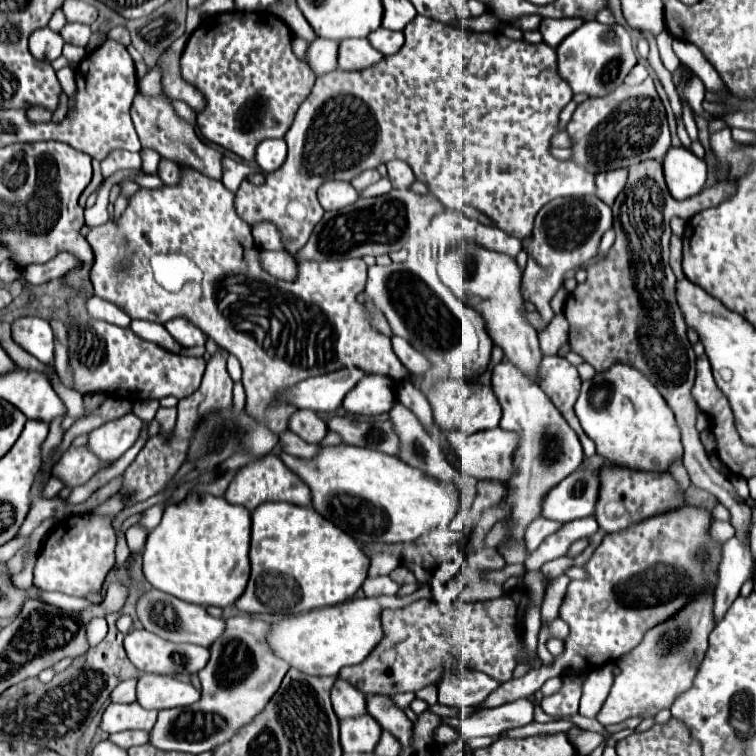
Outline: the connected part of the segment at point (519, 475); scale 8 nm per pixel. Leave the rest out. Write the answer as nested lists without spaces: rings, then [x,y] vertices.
[[[505,361],[493,369],[491,387],[503,407],[499,427],[519,435],[519,443],[513,453],[515,471],[505,481],[505,485],[509,485],[509,495],[503,503],[509,507],[509,513],[501,519],[511,525],[507,539],[497,547],[497,551],[507,563],[523,563],[527,557],[525,531],[529,523],[541,517],[541,503],[551,487],[583,465],[583,447],[577,433],[569,427],[569,423],[565,423],[565,417],[557,411],[557,407],[553,407],[553,401],[545,395],[545,391],[541,391],[541,387],[513,363]]]

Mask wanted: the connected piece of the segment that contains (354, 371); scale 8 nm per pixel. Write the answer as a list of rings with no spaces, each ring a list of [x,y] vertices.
[[[343,367],[333,373],[309,377],[297,383],[289,393],[283,395],[285,401],[297,405],[299,409],[311,409],[315,413],[335,411],[345,395],[365,377],[365,371],[359,367]]]

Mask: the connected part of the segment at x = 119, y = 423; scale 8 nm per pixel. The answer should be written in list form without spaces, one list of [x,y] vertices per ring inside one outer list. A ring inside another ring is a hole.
[[[127,413],[119,419],[113,419],[89,433],[87,447],[103,463],[117,461],[139,437],[143,421],[133,413]]]

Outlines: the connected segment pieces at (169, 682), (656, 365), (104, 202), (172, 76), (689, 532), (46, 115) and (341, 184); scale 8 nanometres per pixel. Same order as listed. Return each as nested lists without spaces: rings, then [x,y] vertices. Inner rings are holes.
[[[143,675],[137,683],[137,701],[145,709],[171,709],[193,705],[201,693],[185,681],[165,675]]]
[[[645,159],[629,169],[629,179],[625,185],[625,191],[621,191],[621,195],[617,195],[615,203],[613,203],[613,213],[633,213],[633,219],[621,219],[617,217],[613,221],[613,229],[617,233],[615,245],[611,247],[609,255],[587,267],[587,281],[579,283],[575,287],[573,293],[569,293],[567,303],[565,303],[565,317],[571,325],[569,329],[569,349],[577,355],[581,355],[587,363],[591,363],[595,367],[595,371],[605,371],[609,365],[613,365],[615,361],[621,363],[629,363],[633,367],[637,367],[639,371],[643,371],[649,379],[653,379],[653,383],[657,385],[657,389],[661,391],[663,399],[667,401],[667,405],[671,407],[671,411],[675,413],[677,425],[681,429],[681,443],[683,443],[683,463],[685,469],[689,471],[691,483],[699,489],[705,489],[709,493],[713,493],[721,505],[725,505],[731,511],[731,525],[735,527],[735,535],[743,537],[749,527],[751,527],[751,507],[745,505],[743,499],[739,499],[739,495],[735,493],[733,485],[729,483],[729,479],[715,471],[709,463],[707,451],[703,449],[701,441],[699,441],[699,431],[695,429],[695,417],[697,417],[697,403],[691,397],[691,387],[695,381],[695,353],[693,347],[687,339],[687,323],[685,317],[677,305],[675,299],[675,275],[673,269],[669,265],[669,239],[671,239],[671,229],[669,229],[669,221],[671,217],[681,217],[681,219],[691,219],[693,215],[697,215],[703,209],[715,207],[719,205],[723,199],[733,195],[733,183],[717,183],[713,187],[703,189],[699,195],[695,195],[693,199],[685,199],[685,201],[675,201],[665,185],[665,177],[663,177],[663,161],[661,159]],[[637,273],[643,273],[643,293],[637,285]]]
[[[123,170],[114,173],[111,177],[104,180],[103,185],[99,188],[97,200],[94,206],[84,210],[84,219],[87,226],[94,224],[103,224],[110,220],[110,214],[107,210],[109,204],[110,189],[130,175],[137,174],[135,170]]]
[[[179,37],[163,55],[159,61],[165,61],[165,69],[163,69],[163,85],[165,85],[165,93],[169,93],[169,97],[181,99],[187,105],[191,105],[195,111],[201,111],[205,107],[205,99],[203,95],[193,89],[189,83],[185,83],[179,75],[179,57],[183,53],[187,39]]]
[[[689,505],[649,517],[625,531],[605,535],[585,565],[589,577],[583,581],[571,581],[561,603],[559,617],[569,625],[565,651],[557,655],[551,665],[537,671],[531,669],[519,679],[501,683],[501,687],[497,687],[485,703],[477,705],[477,709],[527,699],[535,695],[547,679],[559,677],[567,669],[593,671],[637,647],[647,629],[679,611],[699,587],[717,581],[721,549],[713,547],[711,559],[705,563],[697,559],[697,551],[707,545],[707,529],[711,521],[713,517],[705,509]]]
[[[29,107],[29,109],[27,109],[27,117],[29,117],[31,121],[37,121],[37,123],[41,123],[41,121],[51,121],[53,111],[49,111],[49,109],[45,109],[45,107]]]
[[[325,181],[319,187],[317,197],[325,211],[333,211],[333,209],[353,205],[359,199],[359,193],[349,181]]]

